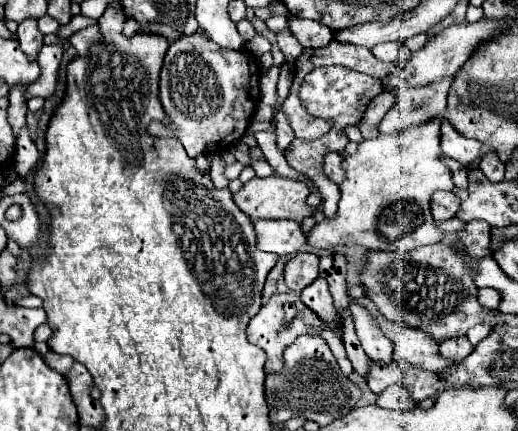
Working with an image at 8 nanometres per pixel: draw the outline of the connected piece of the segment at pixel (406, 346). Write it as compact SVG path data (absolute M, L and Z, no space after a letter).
M367 295L361 297L359 303L367 309L371 309L371 313L377 319L377 323L381 325L381 329L387 333L387 337L391 337L391 341L395 345L393 359L405 361L405 363L411 363L415 367L435 371L435 373L441 373L441 369L447 369L449 365L453 365L453 361L445 359L439 353L439 343L429 341L429 335L423 329L397 325L395 321L381 317L381 311L377 311L377 307L369 301Z

